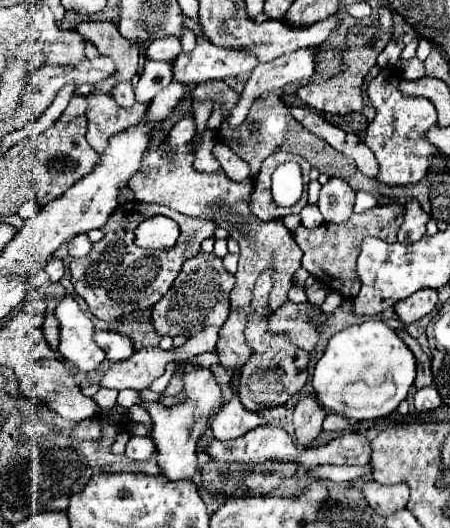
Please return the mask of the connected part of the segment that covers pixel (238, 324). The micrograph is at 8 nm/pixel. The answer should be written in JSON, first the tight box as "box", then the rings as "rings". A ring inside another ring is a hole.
{"box":[130,146,302,370],"rings":[[[188,146],[180,148],[176,152],[174,162],[166,162],[160,154],[160,148],[144,152],[142,158],[142,168],[140,172],[132,178],[130,188],[134,190],[136,200],[140,202],[156,202],[162,206],[168,206],[176,212],[194,216],[194,218],[206,218],[214,220],[222,228],[230,232],[230,238],[234,238],[240,244],[240,260],[238,260],[238,272],[236,272],[236,284],[230,292],[230,316],[226,324],[220,330],[220,340],[216,344],[216,352],[220,358],[220,366],[234,370],[240,368],[248,358],[250,358],[250,348],[244,340],[244,326],[246,326],[246,316],[248,316],[248,306],[250,306],[250,296],[256,278],[266,266],[276,268],[276,282],[270,292],[270,308],[278,310],[282,304],[286,304],[286,294],[293,286],[294,272],[302,266],[302,250],[294,242],[292,232],[282,224],[282,220],[270,220],[270,222],[260,222],[254,220],[246,208],[246,200],[252,192],[252,180],[244,182],[234,182],[226,178],[222,172],[220,174],[200,174],[192,168],[194,154],[188,150]]]}

